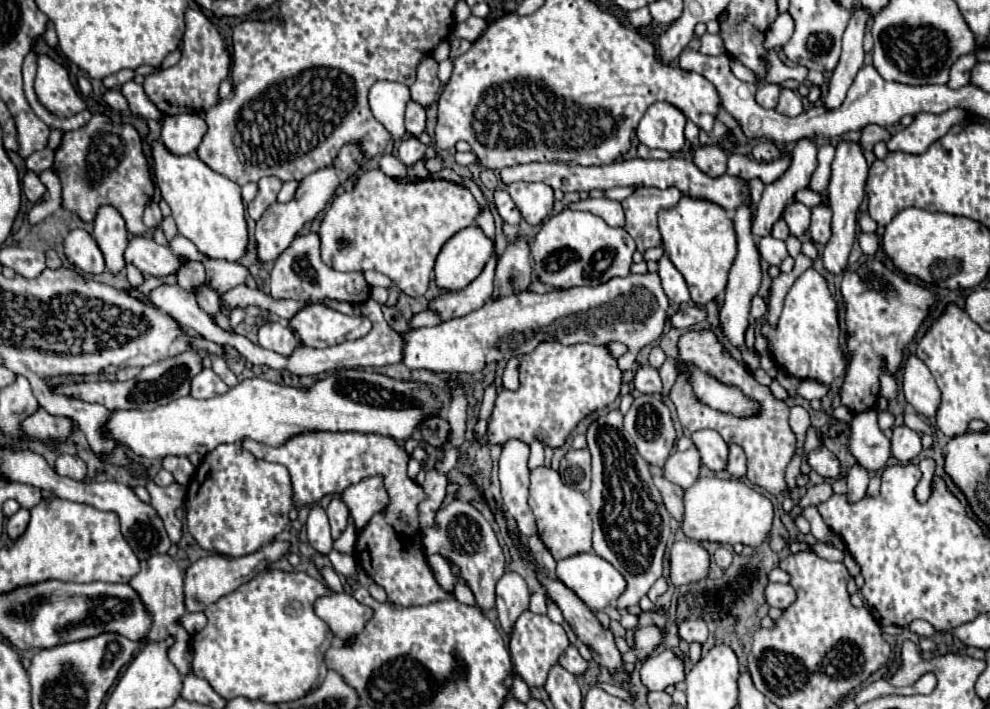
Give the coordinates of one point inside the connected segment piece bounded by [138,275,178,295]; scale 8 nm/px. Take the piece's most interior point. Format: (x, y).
(151, 283)

